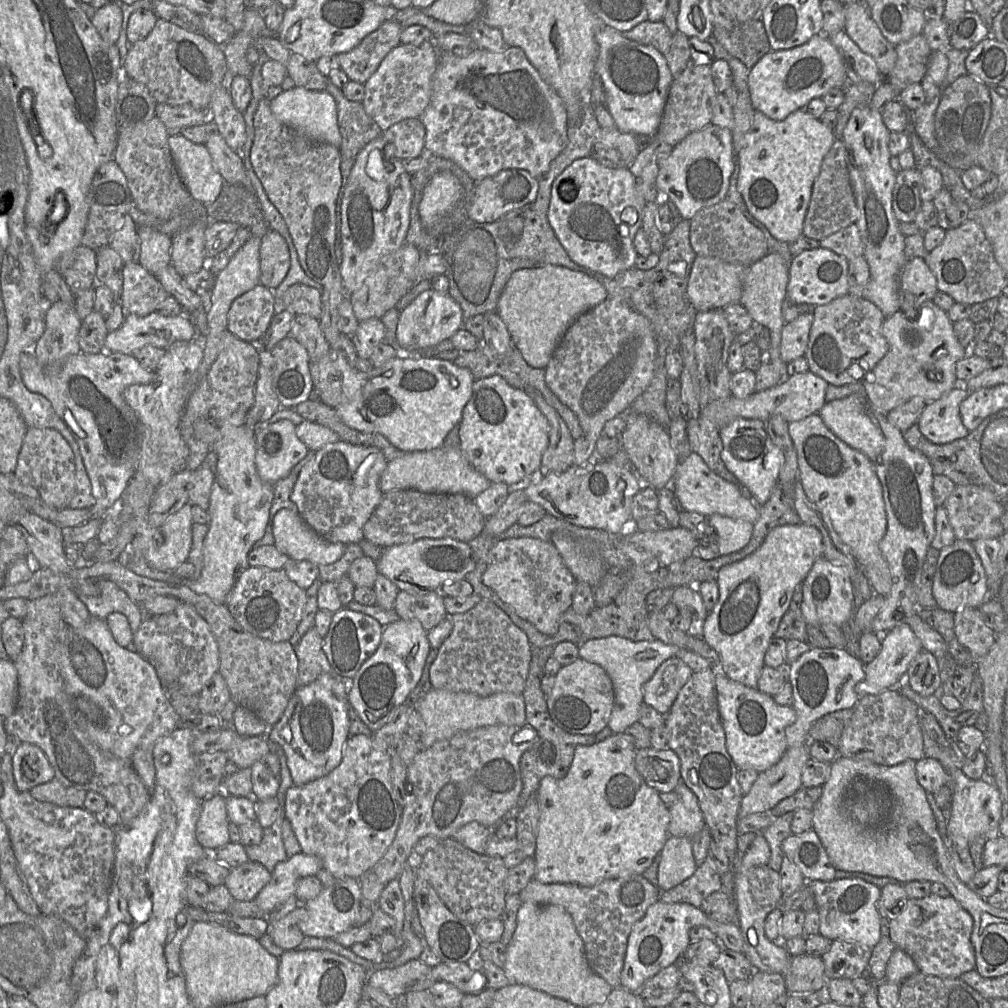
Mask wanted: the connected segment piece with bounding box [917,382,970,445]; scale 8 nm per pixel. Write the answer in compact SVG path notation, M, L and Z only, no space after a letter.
M965 382L958 384L960 387L927 403L917 422L920 432L934 444L947 444L964 438L969 433L961 421L959 409L970 391L967 390Z

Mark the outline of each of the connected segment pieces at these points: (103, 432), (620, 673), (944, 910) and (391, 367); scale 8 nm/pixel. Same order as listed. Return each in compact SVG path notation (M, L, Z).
M34 350L20 355L20 373L25 386L32 392L44 395L57 415L66 423L79 445L80 452L91 481L96 500L90 508L91 518L103 518L120 503L120 498L129 480L137 470L140 443L140 422L124 398L127 387L135 384L149 384L155 378L155 371L144 368L134 354L106 352L98 354L79 353L65 358L60 366L44 366L35 356Z
M620 636L590 639L579 646L579 658L601 666L612 681L614 704L607 725L614 734L623 733L638 721L643 703L643 685L664 661L680 650L682 649L676 645L665 644L657 639L636 642Z
M933 893L925 896L923 898L908 898L903 904L899 914L889 921L889 932L892 942L896 945L897 948L906 952L917 965L919 972L933 975L940 978L960 978L960 976L970 970L975 969L975 951L971 943L971 934L973 930L973 918L972 916L960 905L960 903L953 898L951 895L948 897L940 897Z
M337 352L335 363L342 375L342 391L347 397L347 402L335 409L336 414L355 430L383 435L402 452L443 446L449 432L461 422L475 381L467 368L422 355L397 356L367 373L351 367L343 353Z

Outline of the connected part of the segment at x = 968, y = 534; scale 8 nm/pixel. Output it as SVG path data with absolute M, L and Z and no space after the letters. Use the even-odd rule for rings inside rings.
M956 485L953 492L946 499L944 507L956 539L968 541L982 538L999 539L1005 531L1001 523L1004 508L993 491L986 486Z

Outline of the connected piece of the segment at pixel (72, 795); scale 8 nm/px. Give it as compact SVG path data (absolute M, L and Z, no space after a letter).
M56 778L33 787L29 792L38 801L78 808L84 808L87 794L85 790L63 786Z

